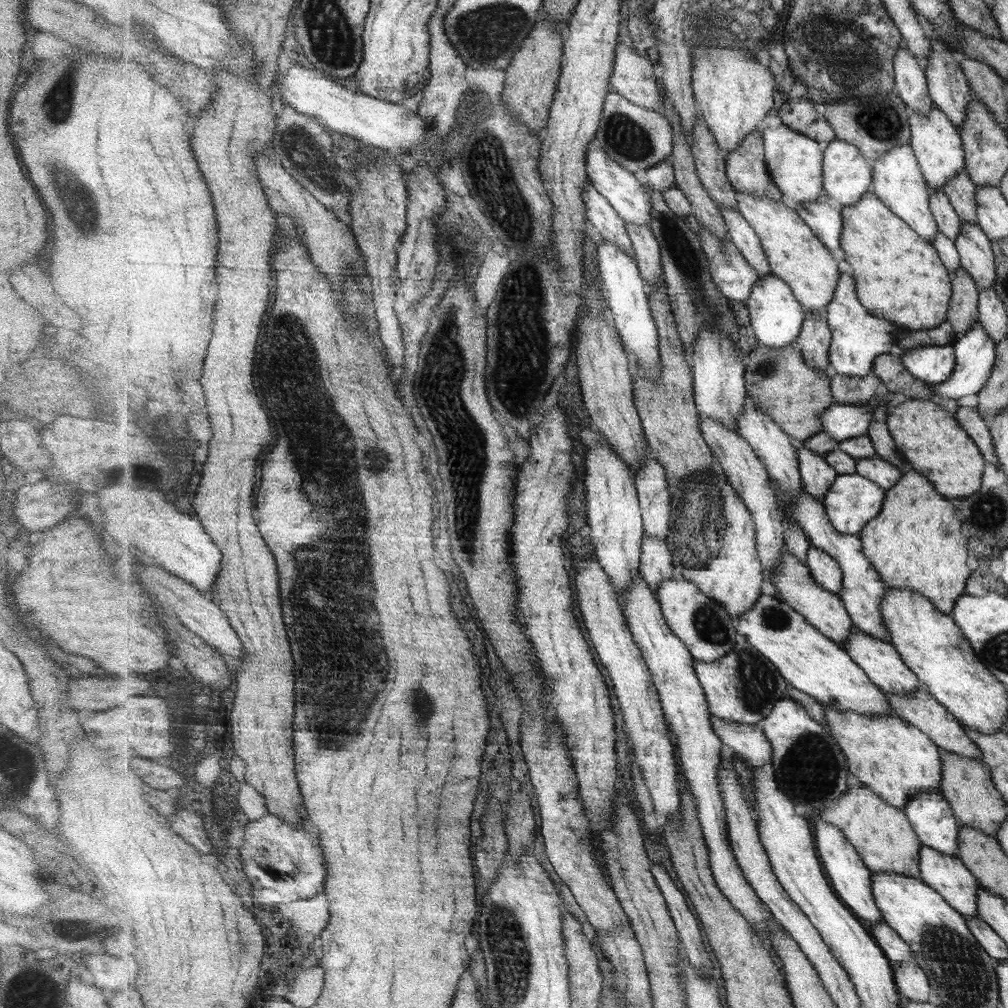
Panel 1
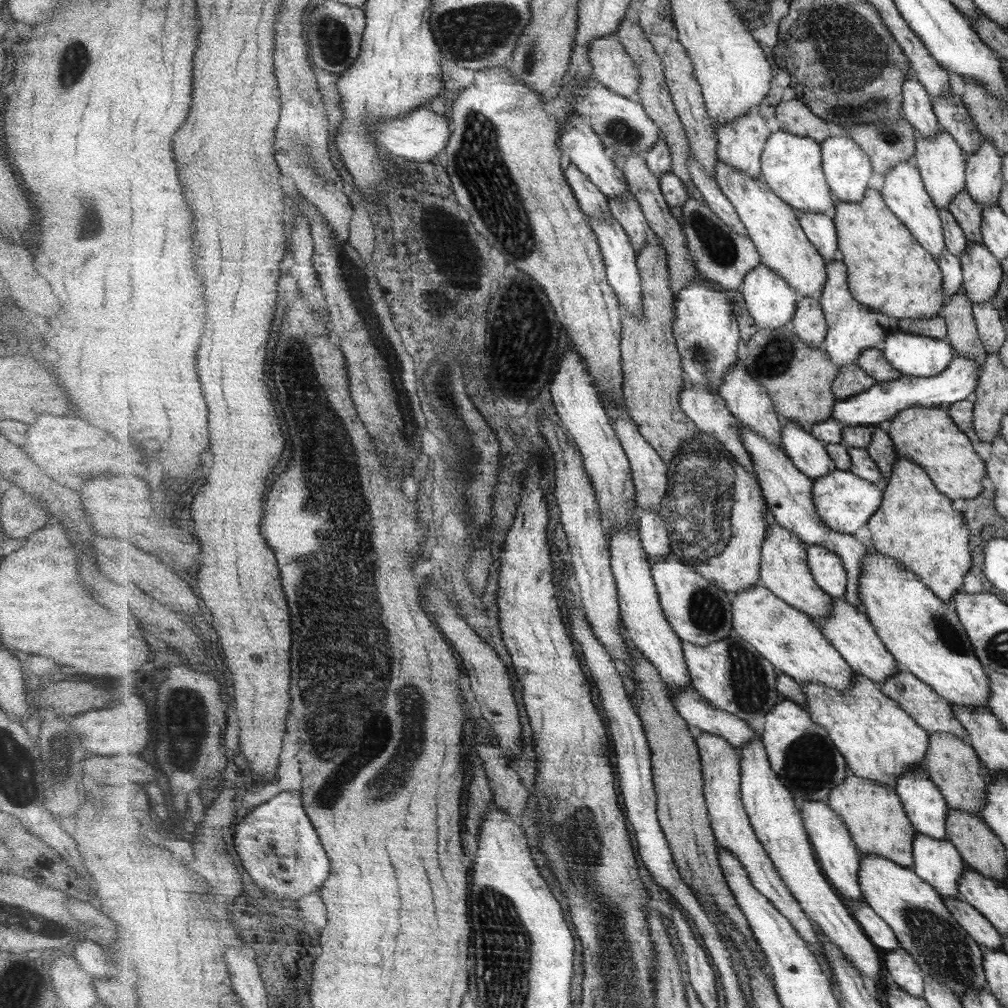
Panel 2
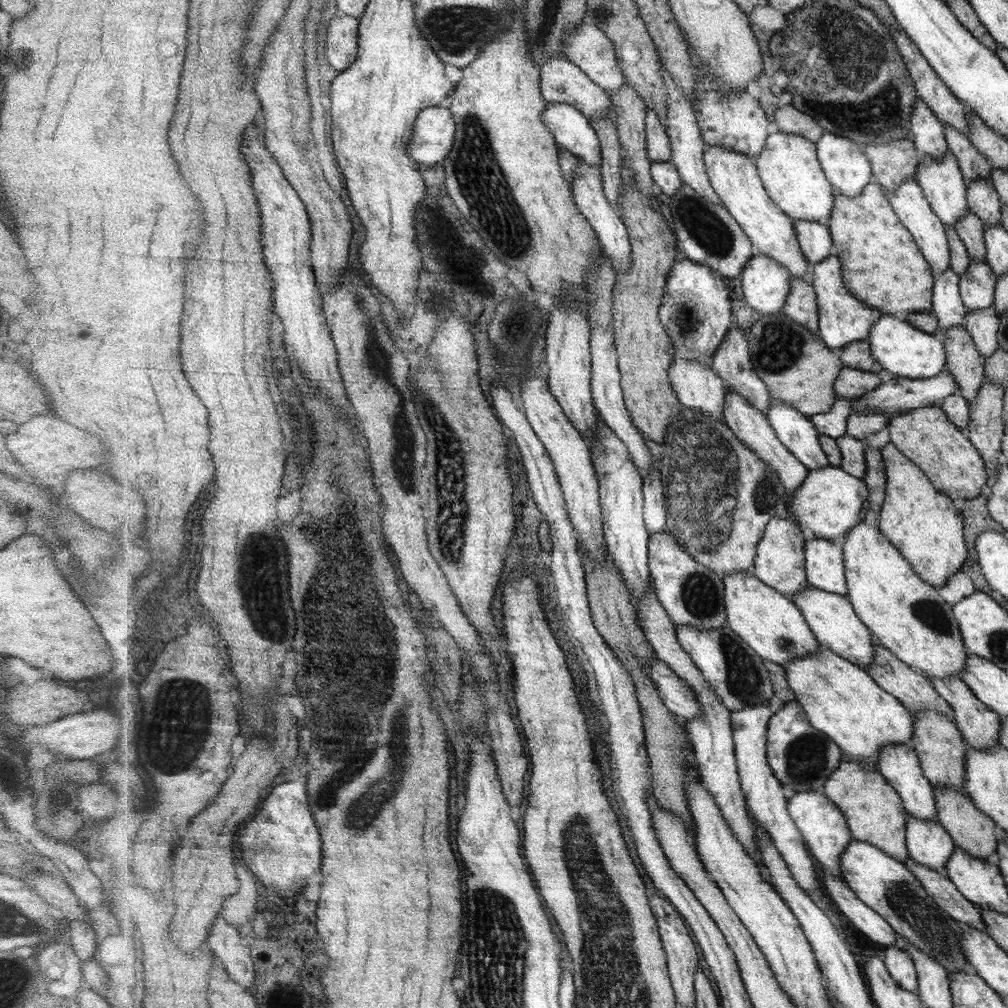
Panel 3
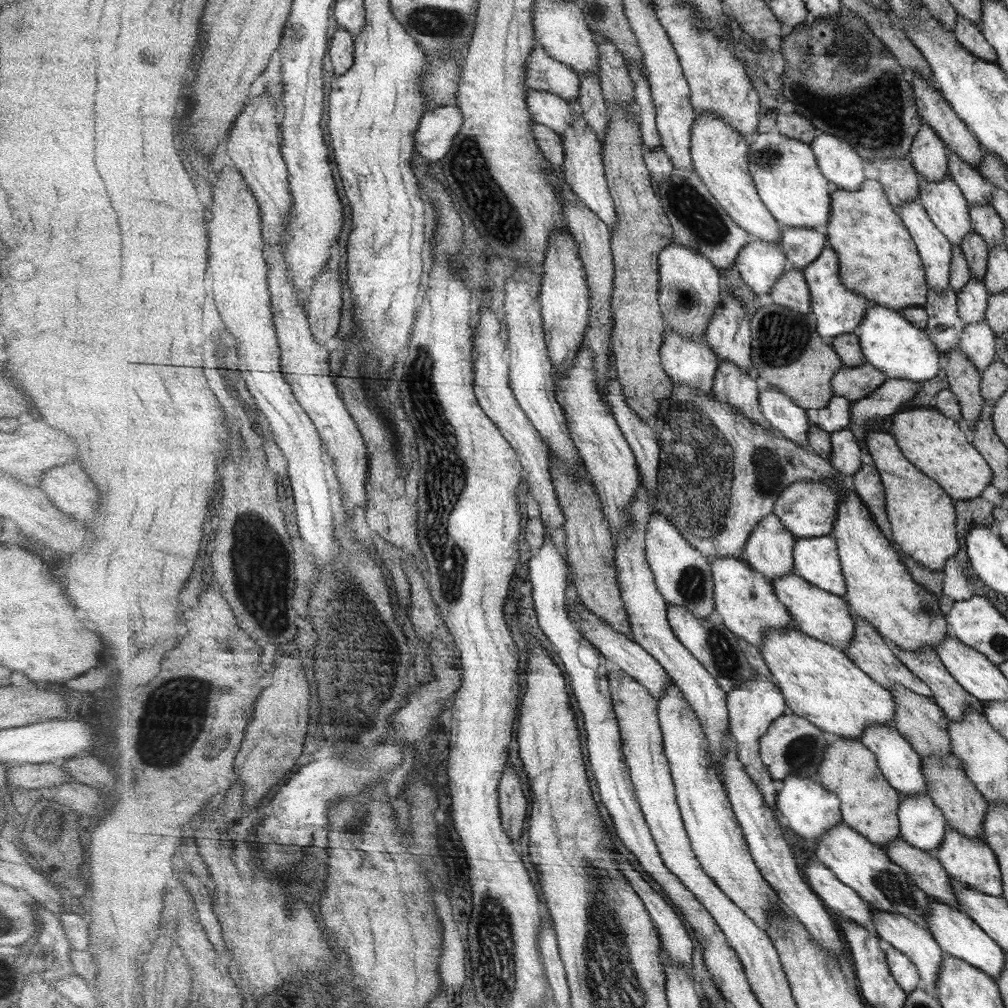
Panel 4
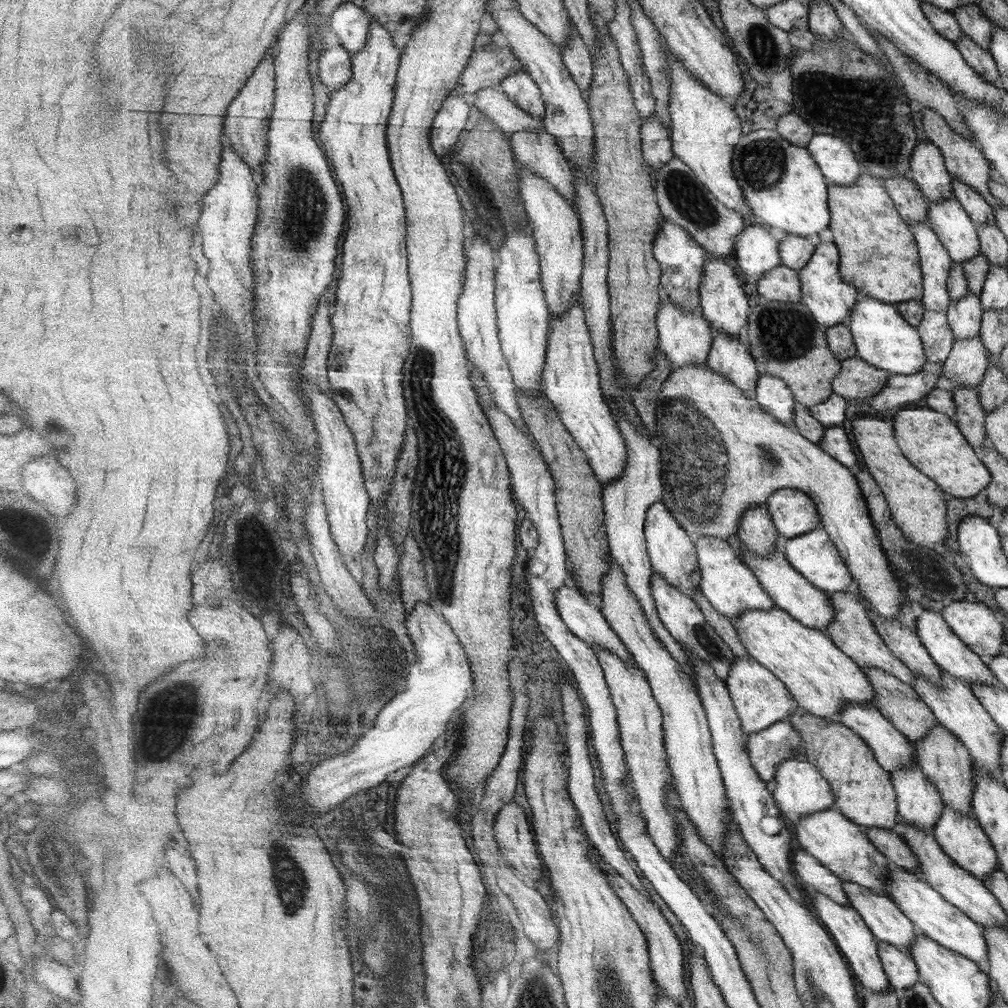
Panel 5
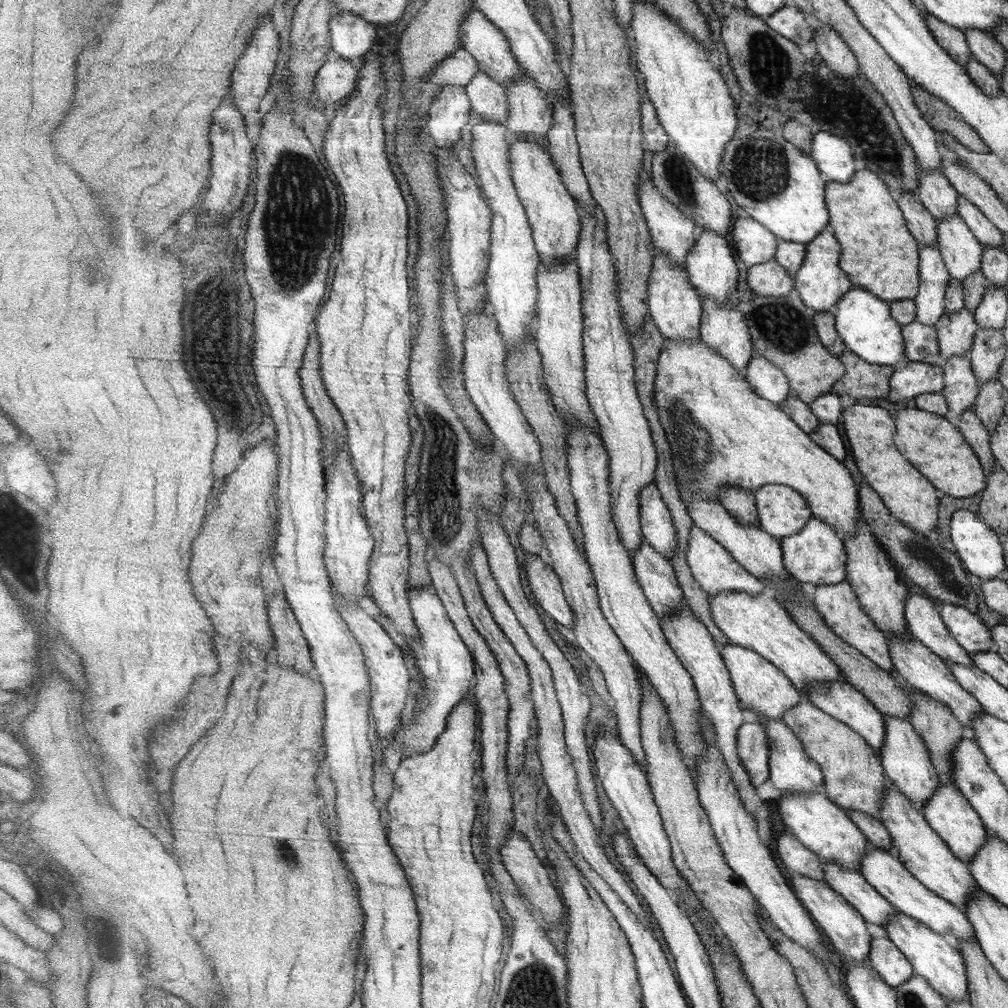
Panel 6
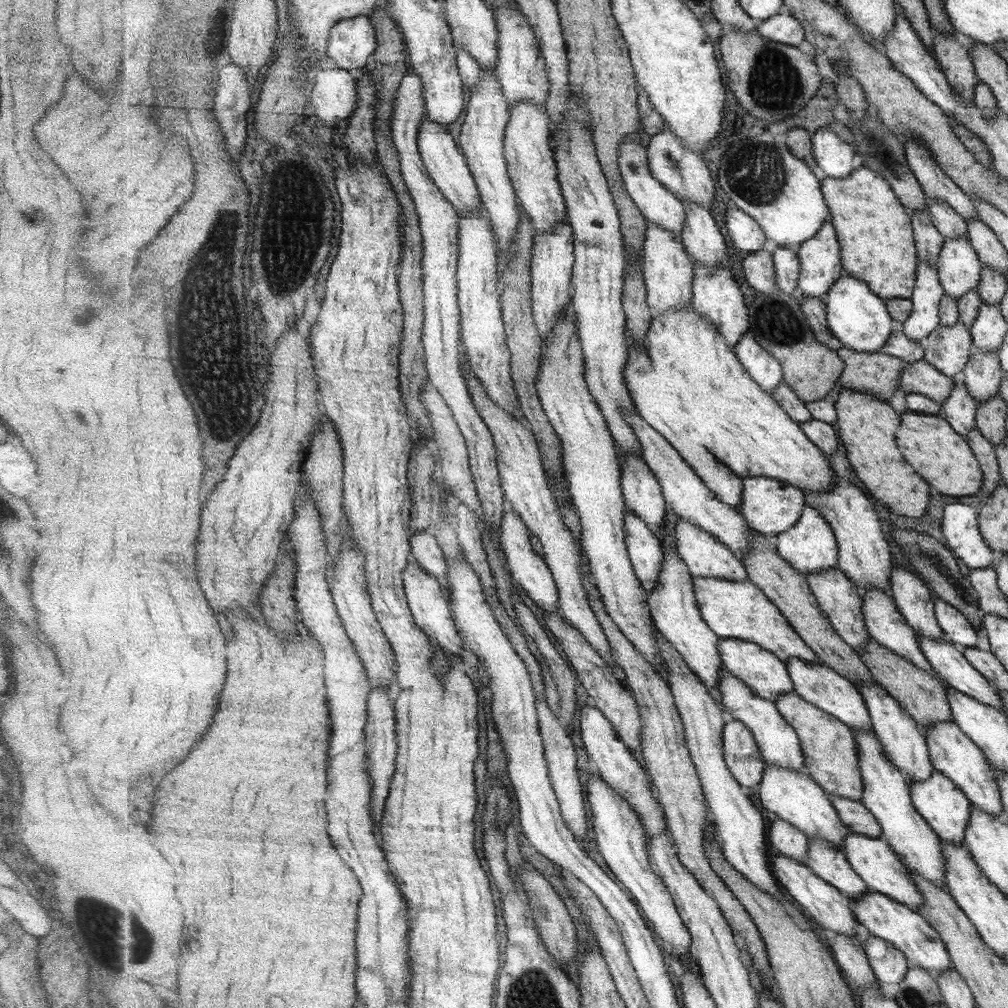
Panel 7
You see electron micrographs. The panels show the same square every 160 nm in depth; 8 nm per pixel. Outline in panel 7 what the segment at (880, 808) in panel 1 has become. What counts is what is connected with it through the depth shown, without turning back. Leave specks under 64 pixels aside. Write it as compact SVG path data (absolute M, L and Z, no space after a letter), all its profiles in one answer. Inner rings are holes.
M797 691L781 695L778 709L787 722L798 732L803 753L807 758L807 774L811 775L828 793L862 802L866 783L859 766L859 750L854 729L831 713L807 702Z

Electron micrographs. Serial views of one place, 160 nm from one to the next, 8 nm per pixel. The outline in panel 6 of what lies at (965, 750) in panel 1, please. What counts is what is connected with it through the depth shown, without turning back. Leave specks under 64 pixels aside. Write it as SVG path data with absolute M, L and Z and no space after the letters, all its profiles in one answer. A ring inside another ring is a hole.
M845 580L839 584L816 585L814 604L814 607L823 616L823 620L835 631L835 634L838 634L843 640L851 644L851 646L858 648L881 668L893 672L894 661L890 653L890 639L888 638L888 634L883 632L883 630L879 630L879 626L875 624L873 618L862 608L858 593L854 591L849 581Z

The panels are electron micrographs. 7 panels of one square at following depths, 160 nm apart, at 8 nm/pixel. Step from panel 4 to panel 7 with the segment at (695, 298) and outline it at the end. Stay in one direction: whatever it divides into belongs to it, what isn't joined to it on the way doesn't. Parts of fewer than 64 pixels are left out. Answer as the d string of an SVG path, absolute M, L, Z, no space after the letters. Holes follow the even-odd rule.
M629 135L626 138L627 142L619 150L618 160L626 189L630 192L631 198L635 201L635 204L638 204L647 220L660 224L660 227L680 236L683 227L686 226L686 204L654 175L650 169L648 148L641 144L641 138L638 135Z

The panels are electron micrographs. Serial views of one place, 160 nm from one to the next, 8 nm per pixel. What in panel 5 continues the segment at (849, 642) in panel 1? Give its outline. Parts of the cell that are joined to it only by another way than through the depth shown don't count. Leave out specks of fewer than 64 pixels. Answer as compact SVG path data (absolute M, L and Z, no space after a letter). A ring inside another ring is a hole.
M733 536L729 542L740 550L743 561L751 567L751 570L758 577L763 588L766 588L769 596L776 602L778 608L789 612L795 620L799 620L801 624L805 624L809 628L815 628L825 632L826 628L831 626L831 622L835 620L835 606L830 601L830 594L811 584L811 581L807 580L807 577L803 576L787 560L782 545L775 552L771 552L771 556L755 556L738 537Z

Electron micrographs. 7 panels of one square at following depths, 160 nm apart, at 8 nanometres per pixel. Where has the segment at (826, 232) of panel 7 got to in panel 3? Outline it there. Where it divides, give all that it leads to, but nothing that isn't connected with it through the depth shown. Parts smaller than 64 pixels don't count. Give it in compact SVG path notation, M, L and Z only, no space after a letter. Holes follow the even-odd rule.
M829 256L823 262L814 265L814 289L818 296L819 326L818 334L823 342L835 351L842 350L855 341L867 341L874 324L882 318L883 312L873 310L869 304L855 298L843 284L841 260L837 256Z

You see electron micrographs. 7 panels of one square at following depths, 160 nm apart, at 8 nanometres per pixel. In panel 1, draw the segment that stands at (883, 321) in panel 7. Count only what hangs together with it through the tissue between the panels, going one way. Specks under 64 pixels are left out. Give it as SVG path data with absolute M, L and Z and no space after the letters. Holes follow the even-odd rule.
M954 345L920 346L902 353L905 368L928 384L938 385L950 379L957 366Z

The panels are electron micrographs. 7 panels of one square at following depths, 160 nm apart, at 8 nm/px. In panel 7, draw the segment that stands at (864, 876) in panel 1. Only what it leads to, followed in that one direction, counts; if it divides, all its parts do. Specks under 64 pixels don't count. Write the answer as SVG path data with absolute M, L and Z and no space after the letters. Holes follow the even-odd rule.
M724 664L719 690L722 692L722 706L732 714L735 720L740 720L754 732L759 748L767 765L777 765L801 772L807 772L807 758L803 753L802 740L798 732L787 722L786 717L772 700L767 700L754 691L747 683L735 676Z

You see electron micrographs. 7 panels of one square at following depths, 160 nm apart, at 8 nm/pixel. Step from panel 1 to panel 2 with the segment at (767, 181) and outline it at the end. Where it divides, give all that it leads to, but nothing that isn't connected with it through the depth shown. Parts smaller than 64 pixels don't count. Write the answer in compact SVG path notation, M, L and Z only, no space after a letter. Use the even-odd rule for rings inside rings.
M751 110L733 123L714 122L714 127L718 129L720 160L764 181L762 156L771 137L766 118Z

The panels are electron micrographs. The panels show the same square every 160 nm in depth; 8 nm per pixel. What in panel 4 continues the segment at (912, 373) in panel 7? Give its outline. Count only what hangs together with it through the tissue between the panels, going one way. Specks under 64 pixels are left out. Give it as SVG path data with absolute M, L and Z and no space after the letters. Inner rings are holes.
M887 379L873 394L861 400L854 401L851 405L852 422L862 424L866 429L875 426L873 420L887 418L891 414L895 415L901 411L901 404L907 400L913 400L919 392L922 383L910 381L907 379Z

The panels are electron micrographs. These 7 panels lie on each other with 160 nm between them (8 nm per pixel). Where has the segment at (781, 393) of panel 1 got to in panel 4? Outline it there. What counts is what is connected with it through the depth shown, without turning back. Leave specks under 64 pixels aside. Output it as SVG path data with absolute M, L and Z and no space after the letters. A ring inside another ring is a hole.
M769 304L765 308L759 308L757 314L751 318L751 322L752 332L754 333L752 360L758 371L758 376L767 380L769 385L787 393L799 406L807 410L827 408L830 400L835 396L831 381L845 364L838 352L835 352L834 345L827 344L819 334L816 314L813 311L803 314L791 310L787 306Z

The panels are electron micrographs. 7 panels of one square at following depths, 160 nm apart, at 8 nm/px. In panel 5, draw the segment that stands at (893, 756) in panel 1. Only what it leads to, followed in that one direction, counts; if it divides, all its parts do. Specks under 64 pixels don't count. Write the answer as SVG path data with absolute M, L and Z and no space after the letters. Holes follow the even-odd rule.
M778 607L773 610L747 610L743 612L743 616L737 616L732 622L750 656L770 668L785 682L791 694L794 694L798 700L800 710L809 711L815 716L841 721L843 707L850 704L873 704L876 699L874 685L870 683L865 669L858 664L858 661L843 652L827 632L801 624L789 612Z

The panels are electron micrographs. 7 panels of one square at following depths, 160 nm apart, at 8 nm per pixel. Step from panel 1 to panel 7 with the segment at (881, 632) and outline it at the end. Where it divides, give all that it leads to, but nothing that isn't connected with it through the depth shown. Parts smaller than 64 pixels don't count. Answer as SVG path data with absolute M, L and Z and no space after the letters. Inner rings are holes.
M694 263L694 269L695 284L692 305L699 314L711 319L712 323L719 327L727 344L734 348L742 336L750 331L749 308L745 304L741 286L735 282L733 272L727 270L725 264L723 267L706 267L701 263Z

